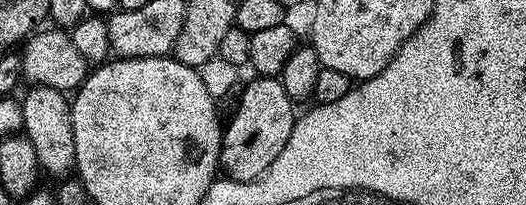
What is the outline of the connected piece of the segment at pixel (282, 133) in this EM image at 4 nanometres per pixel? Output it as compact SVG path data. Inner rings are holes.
M258 76L253 80L241 87L238 108L229 115L222 132L220 170L231 182L255 182L272 160L280 156L294 127L296 106L288 92L284 92L281 81L274 76Z

